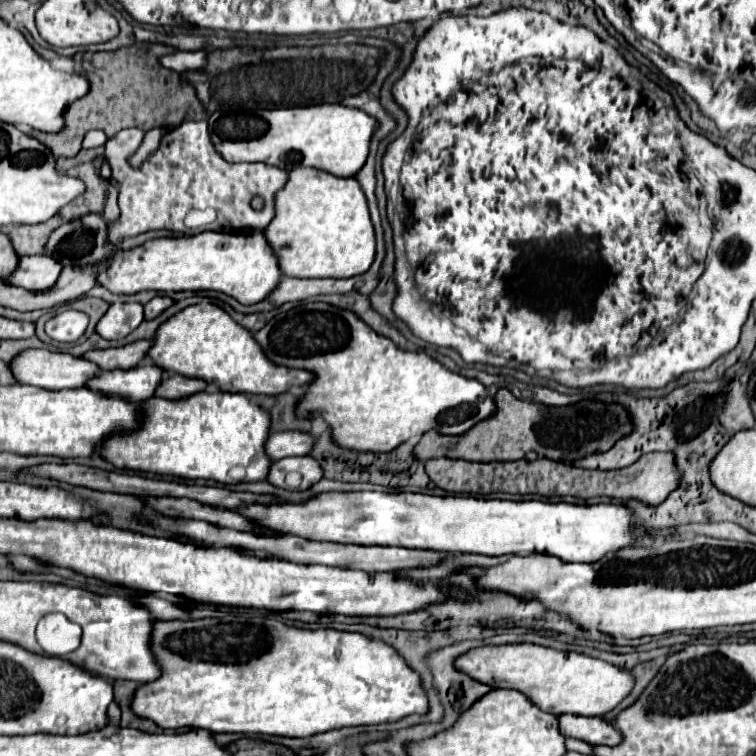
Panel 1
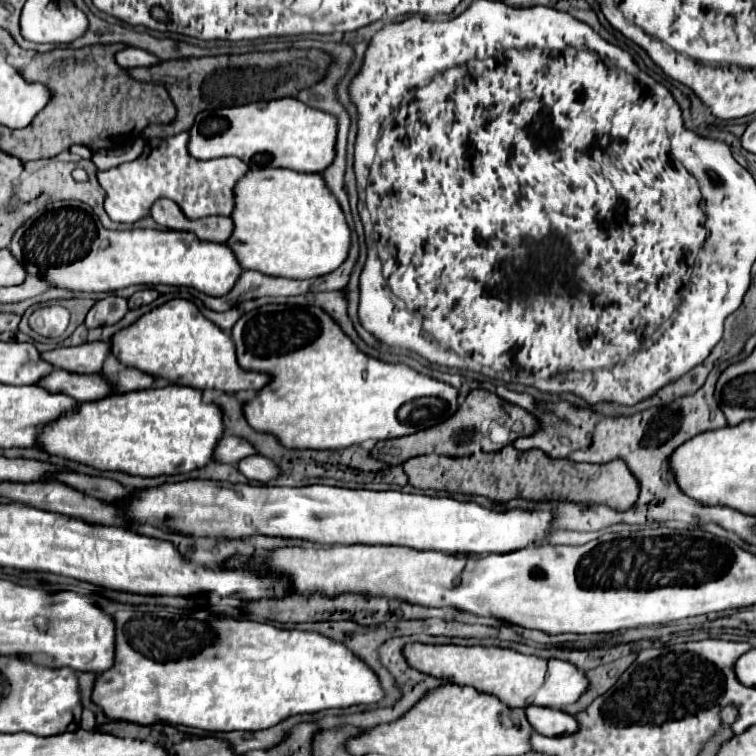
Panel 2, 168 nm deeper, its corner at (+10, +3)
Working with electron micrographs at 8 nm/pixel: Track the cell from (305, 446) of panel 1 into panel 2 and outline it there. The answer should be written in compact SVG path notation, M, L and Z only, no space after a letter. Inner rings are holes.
M226 436L222 438L222 442L218 442L218 462L220 464L232 464L252 454L256 454L256 450L238 436Z

